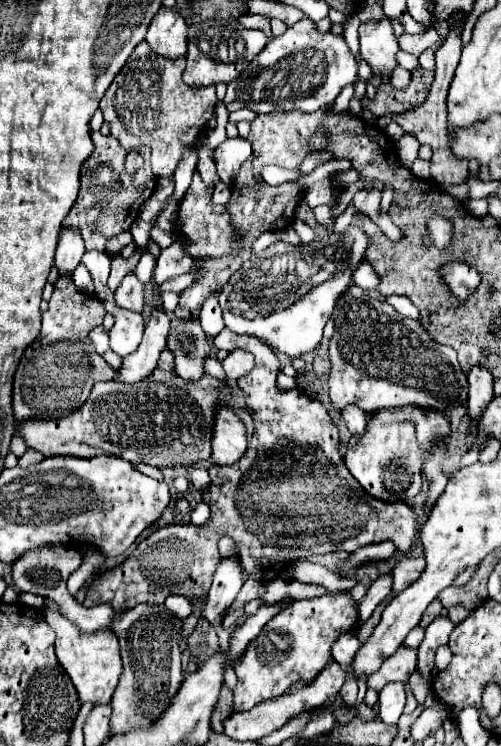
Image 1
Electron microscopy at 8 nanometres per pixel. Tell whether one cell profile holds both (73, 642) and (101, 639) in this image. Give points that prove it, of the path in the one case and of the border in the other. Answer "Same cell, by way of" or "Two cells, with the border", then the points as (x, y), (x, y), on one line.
Same cell, by way of (87, 645)

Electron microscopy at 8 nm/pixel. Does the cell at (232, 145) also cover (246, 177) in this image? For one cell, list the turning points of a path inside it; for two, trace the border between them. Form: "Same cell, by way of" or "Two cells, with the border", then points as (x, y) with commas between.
Two cells, with the border (230, 186), (231, 183), (234, 181), (235, 177), (240, 172), (243, 163), (246, 162), (253, 154)

